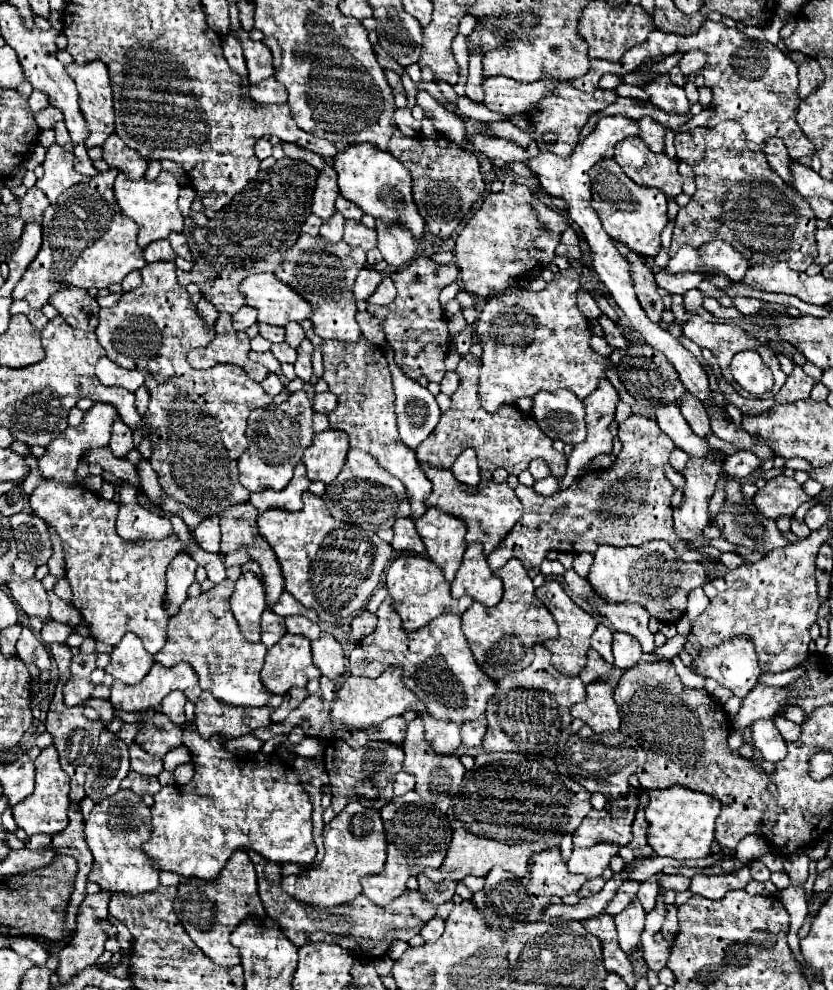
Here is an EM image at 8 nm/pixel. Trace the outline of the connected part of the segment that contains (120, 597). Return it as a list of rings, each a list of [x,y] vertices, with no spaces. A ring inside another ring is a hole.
[[[40,481],[30,495],[30,509],[44,519],[62,541],[66,579],[72,587],[72,605],[90,625],[92,637],[106,645],[118,645],[124,633],[136,633],[144,649],[156,655],[166,643],[166,625],[170,615],[164,609],[166,569],[170,561],[184,551],[178,535],[162,541],[124,541],[118,537],[114,523],[118,505],[88,491],[82,485],[62,487],[54,481]]]

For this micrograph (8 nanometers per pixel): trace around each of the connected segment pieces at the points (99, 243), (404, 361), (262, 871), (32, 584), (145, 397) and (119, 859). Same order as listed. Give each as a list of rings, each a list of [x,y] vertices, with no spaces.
[[[110,167],[90,181],[76,183],[76,187],[66,189],[58,197],[58,203],[44,211],[42,247],[16,283],[12,299],[24,299],[30,307],[42,309],[54,291],[64,291],[66,287],[110,287],[112,283],[122,283],[130,271],[140,271],[146,265],[142,249],[138,253],[138,227],[120,213],[122,209],[114,199],[116,175],[118,171]]]
[[[418,257],[406,267],[392,271],[390,277],[398,291],[396,299],[390,305],[368,305],[368,311],[380,319],[386,341],[394,349],[396,365],[412,379],[424,375],[440,383],[446,371],[444,359],[450,351],[450,333],[438,295],[446,285],[458,279],[458,269],[454,265],[436,265],[428,257]]]
[[[248,851],[256,875],[258,875],[258,893],[262,899],[262,905],[266,909],[266,915],[276,919],[284,931],[284,935],[296,945],[302,947],[306,943],[314,941],[328,941],[328,943],[340,943],[340,947],[346,947],[352,951],[358,959],[362,961],[374,961],[386,955],[388,947],[392,941],[408,941],[410,937],[418,935],[420,929],[436,915],[436,907],[426,901],[418,891],[404,891],[394,903],[388,903],[386,907],[378,907],[376,903],[370,903],[364,895],[358,899],[344,903],[342,907],[306,907],[298,903],[296,899],[290,899],[282,887],[282,865],[280,863],[270,863],[262,855]]]
[[[14,575],[12,583],[8,585],[12,597],[20,603],[22,611],[30,617],[40,617],[44,623],[50,621],[50,601],[46,595],[46,589],[42,587],[42,583],[32,577],[30,581],[22,581],[20,577]]]
[[[140,387],[134,395],[136,395],[136,409],[138,409],[140,415],[144,415],[146,409],[148,409],[148,403],[150,403],[150,395],[148,395],[146,387]]]
[[[120,789],[110,799],[96,803],[84,825],[86,841],[94,855],[94,867],[88,875],[88,881],[98,883],[104,891],[110,893],[140,895],[154,891],[158,887],[160,871],[152,867],[152,861],[142,851],[142,843],[150,838],[151,829],[150,809],[142,803],[142,797],[130,789]]]

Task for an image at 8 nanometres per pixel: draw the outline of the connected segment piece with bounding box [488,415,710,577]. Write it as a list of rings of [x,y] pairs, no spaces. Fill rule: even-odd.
[[[630,415],[624,423],[620,423],[618,437],[622,441],[622,451],[616,455],[614,463],[608,469],[594,469],[578,477],[568,491],[560,491],[550,497],[542,497],[532,487],[518,485],[514,489],[516,497],[520,499],[524,507],[524,515],[514,525],[514,531],[510,531],[506,539],[502,539],[502,547],[498,547],[498,551],[488,555],[488,565],[492,571],[504,567],[506,561],[516,557],[522,561],[528,575],[536,577],[540,573],[540,563],[548,551],[562,551],[562,553],[590,551],[594,553],[600,545],[626,547],[626,545],[642,545],[654,539],[668,541],[674,547],[674,551],[680,555],[682,561],[708,561],[710,559],[698,549],[690,549],[684,539],[680,539],[680,549],[678,549],[678,535],[674,531],[672,507],[670,507],[670,497],[672,497],[674,487],[664,475],[664,463],[668,461],[674,449],[672,439],[658,429],[656,421],[644,415]],[[626,495],[640,495],[640,509],[636,515],[612,517],[612,515],[600,513],[600,509],[618,511],[620,505],[626,505],[628,501]],[[558,509],[562,513],[560,519],[554,517]]]

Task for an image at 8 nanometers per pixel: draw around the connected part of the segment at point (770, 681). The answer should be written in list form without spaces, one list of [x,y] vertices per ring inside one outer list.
[[[802,667],[790,669],[790,671],[782,671],[782,673],[762,673],[758,677],[758,683],[762,685],[770,685],[770,687],[786,687],[790,685],[794,679],[798,679],[802,675]]]

